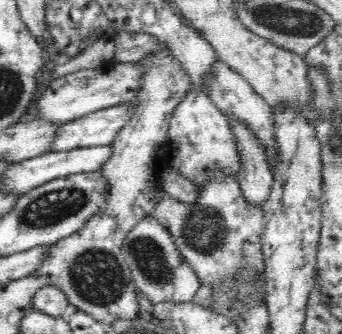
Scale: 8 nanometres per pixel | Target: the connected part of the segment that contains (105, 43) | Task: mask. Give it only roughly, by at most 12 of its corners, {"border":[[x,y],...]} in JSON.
{"border":[[103,38],[66,63],[55,64],[51,78],[111,62],[116,46]]}

